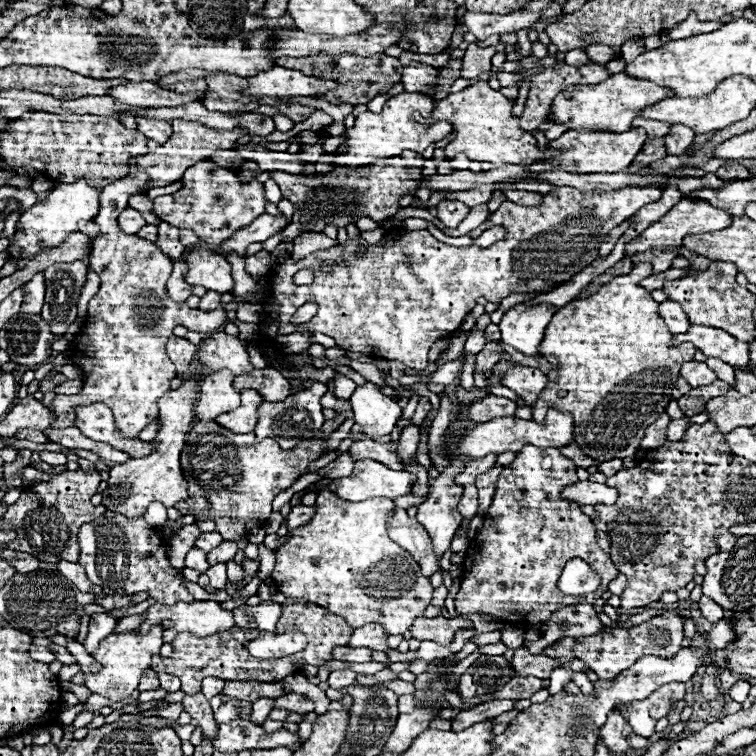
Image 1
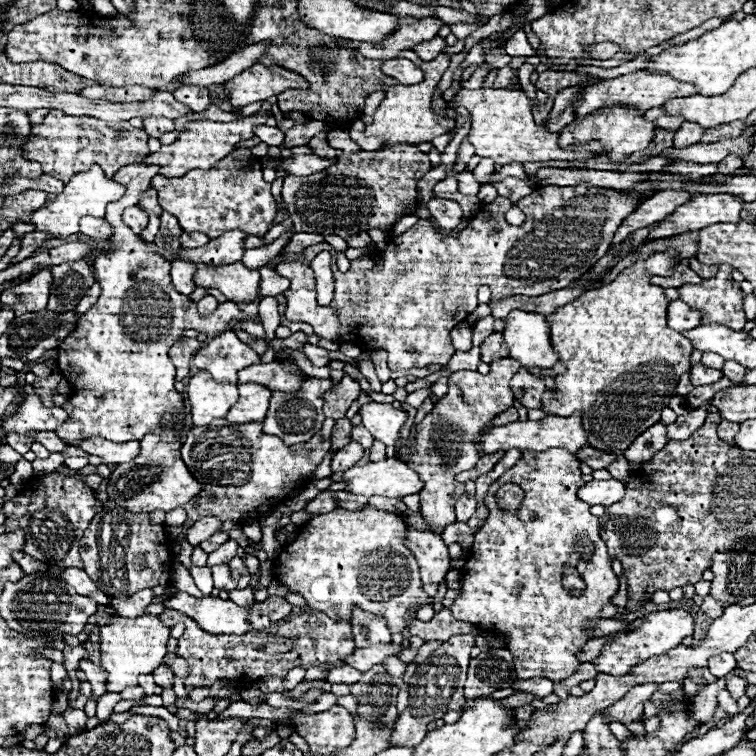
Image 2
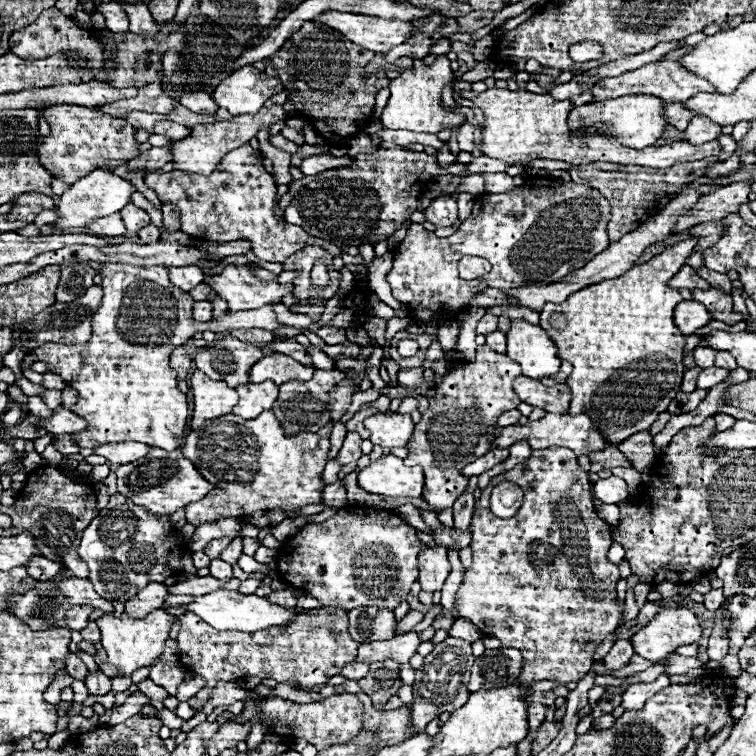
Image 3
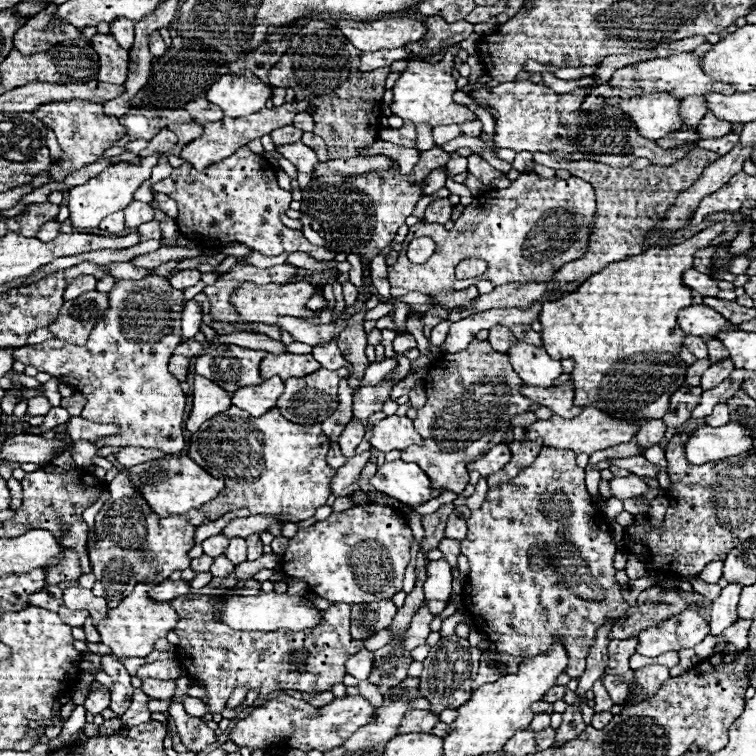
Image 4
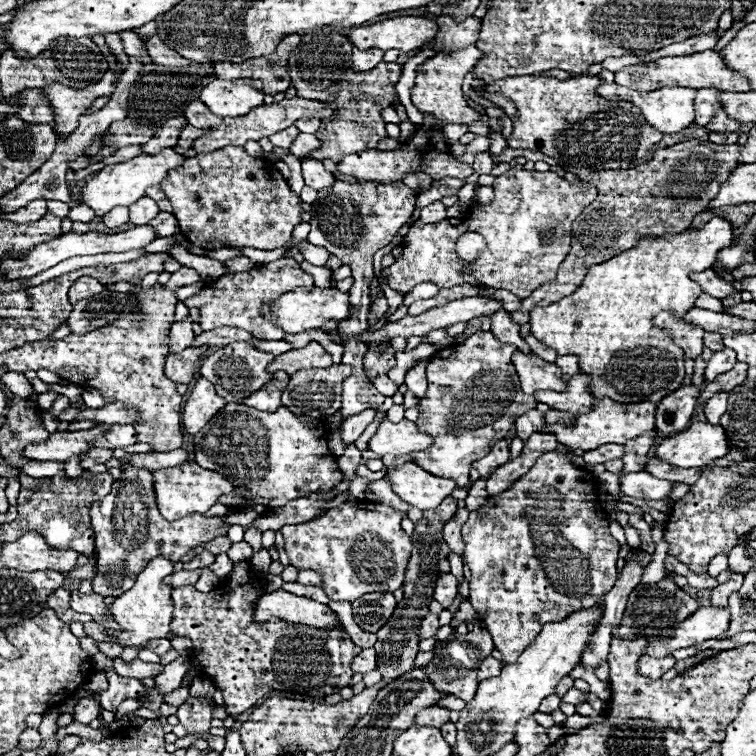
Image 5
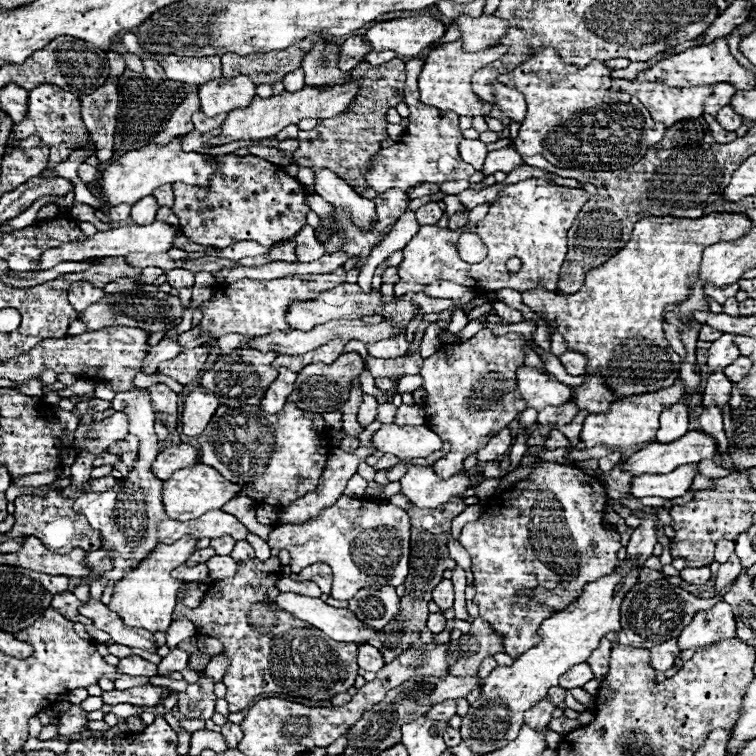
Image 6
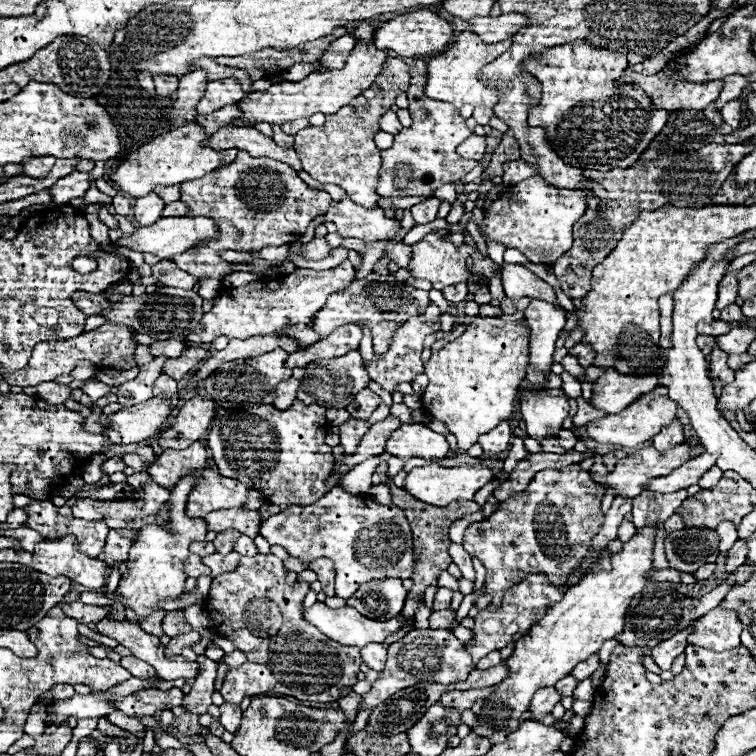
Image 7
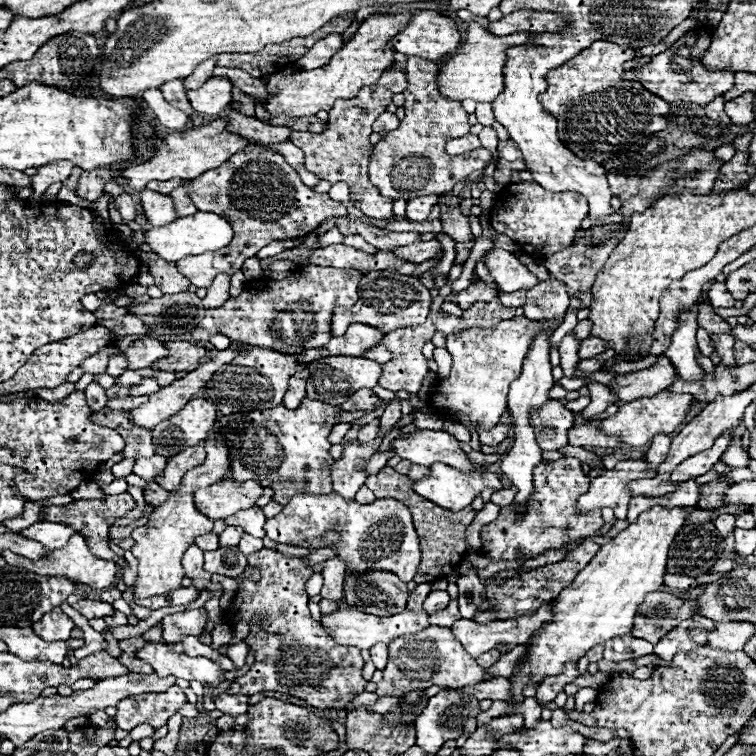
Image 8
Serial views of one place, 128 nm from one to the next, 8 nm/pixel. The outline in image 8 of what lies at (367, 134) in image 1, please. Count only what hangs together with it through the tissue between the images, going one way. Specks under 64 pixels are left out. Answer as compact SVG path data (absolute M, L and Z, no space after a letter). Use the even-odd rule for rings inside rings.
M470 22L466 30L464 44L438 68L438 88L440 94L444 94L448 100L476 100L476 102L494 102L498 94L504 90L502 80L502 68L506 50L512 46L520 46L528 40L526 32L516 32L512 36L492 36L488 34L478 22Z

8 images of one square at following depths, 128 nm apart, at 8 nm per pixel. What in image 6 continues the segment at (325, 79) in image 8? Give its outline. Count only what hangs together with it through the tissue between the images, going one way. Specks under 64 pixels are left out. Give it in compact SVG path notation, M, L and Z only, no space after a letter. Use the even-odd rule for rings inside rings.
M352 82L352 84L344 84L344 86L332 86L332 88L308 88L308 86L304 86L298 92L282 92L280 96L272 96L272 98L258 98L256 96L248 108L238 108L236 112L228 112L224 124L220 126L222 134L208 140L206 146L212 148L212 146L236 142L236 140L272 138L282 128L286 128L290 124L298 124L304 118L326 120L326 118L338 116L354 100L356 92L358 92L358 86L356 86L356 82Z

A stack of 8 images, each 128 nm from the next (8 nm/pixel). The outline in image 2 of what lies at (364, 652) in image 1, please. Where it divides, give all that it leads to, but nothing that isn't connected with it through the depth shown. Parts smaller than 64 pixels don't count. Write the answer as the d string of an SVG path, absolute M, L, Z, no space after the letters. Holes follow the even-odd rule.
M374 644L370 648L356 648L352 654L346 656L346 664L360 672L368 672L374 664L380 664L386 656L394 656L402 646L396 644Z

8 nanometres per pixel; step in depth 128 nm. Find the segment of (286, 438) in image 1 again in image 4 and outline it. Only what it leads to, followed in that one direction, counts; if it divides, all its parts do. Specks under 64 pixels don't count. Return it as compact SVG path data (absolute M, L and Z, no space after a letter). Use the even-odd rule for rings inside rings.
M320 368L304 378L290 378L284 382L284 394L278 398L276 408L282 412L282 416L290 422L298 422L298 424L320 424L324 422L328 416L332 416L338 408L338 382L348 374L346 368L338 368L338 370L326 370Z

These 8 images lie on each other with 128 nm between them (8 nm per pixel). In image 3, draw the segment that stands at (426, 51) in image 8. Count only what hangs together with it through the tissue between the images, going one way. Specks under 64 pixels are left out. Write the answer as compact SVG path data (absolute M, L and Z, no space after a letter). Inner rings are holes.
M328 10L316 16L314 22L326 24L338 32L342 32L350 42L372 50L372 52L386 52L412 34L412 24L402 20L384 20L376 16L352 14L352 12L338 12Z

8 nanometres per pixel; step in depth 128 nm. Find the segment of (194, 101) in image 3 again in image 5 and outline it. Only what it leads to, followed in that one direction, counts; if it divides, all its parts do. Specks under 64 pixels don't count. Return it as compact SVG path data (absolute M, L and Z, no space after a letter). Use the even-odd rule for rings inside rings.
M200 100L188 104L186 110L184 110L184 116L186 116L188 124L192 124L192 126L196 126L196 128L212 128L212 126L222 124L222 118L216 116L216 114L212 114L212 112L206 108L206 104L200 102Z

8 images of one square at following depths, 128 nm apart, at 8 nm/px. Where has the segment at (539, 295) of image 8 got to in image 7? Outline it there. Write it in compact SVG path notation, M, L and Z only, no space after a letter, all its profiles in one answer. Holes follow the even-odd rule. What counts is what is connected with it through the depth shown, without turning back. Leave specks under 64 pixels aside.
M530 300L530 306L524 310L524 318L530 324L530 364L526 382L534 386L546 384L546 374L550 372L552 354L556 350L556 340L560 330L566 324L562 308L548 304L544 300Z

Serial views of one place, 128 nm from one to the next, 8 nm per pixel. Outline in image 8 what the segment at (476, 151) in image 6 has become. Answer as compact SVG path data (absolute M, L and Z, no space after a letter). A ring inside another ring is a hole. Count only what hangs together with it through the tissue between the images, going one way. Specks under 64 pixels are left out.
M468 134L468 136L464 136L464 138L450 140L450 142L446 144L446 150L448 150L448 154L452 154L452 156L458 156L458 154L472 152L472 150L476 150L476 148L480 148L480 146L482 146L482 144L480 144L478 136L474 136L474 134Z

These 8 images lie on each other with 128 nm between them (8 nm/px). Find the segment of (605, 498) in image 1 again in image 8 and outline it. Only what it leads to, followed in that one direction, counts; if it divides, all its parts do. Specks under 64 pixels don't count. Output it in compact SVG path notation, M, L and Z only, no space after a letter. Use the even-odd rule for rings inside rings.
M726 430L716 442L712 448L704 450L704 452L698 452L696 456L684 460L684 464L680 464L672 476L670 476L670 482L686 482L686 480L692 480L696 476L702 476L706 474L708 470L712 470L712 466L720 460L722 452L728 448L730 440L732 440L732 432L734 430Z

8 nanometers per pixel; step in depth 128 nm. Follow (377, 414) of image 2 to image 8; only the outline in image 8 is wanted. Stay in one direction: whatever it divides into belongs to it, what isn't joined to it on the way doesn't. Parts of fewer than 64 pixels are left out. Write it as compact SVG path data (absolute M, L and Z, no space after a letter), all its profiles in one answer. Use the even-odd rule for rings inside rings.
M416 428L414 432L408 434L400 434L394 444L392 444L394 452L404 458L410 460L412 464L420 464L420 466L430 466L434 462L444 462L448 466L454 466L462 472L470 472L470 470L488 470L490 466L476 466L472 464L466 454L460 450L458 440L446 432L438 432L438 430L420 430Z

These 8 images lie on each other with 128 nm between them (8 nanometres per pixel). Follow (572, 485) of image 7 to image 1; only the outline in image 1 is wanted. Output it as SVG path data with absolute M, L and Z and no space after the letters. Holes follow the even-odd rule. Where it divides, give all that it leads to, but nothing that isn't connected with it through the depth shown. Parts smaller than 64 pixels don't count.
M524 446L516 454L514 462L502 470L492 506L484 518L484 528L470 542L466 556L464 556L462 584L460 584L460 592L456 596L456 610L460 614L480 612L480 614L490 614L504 622L518 622L518 624L534 626L540 622L548 622L550 614L560 610L562 606L578 604L582 600L592 602L592 600L600 598L602 592L606 590L608 582L618 576L610 556L596 544L596 532L594 532L592 520L582 512L582 508L578 504L560 500L562 488L568 484L574 484L578 478L576 478L576 466L572 464L572 460L568 460L566 456L562 456L556 450L558 448ZM572 558L586 560L602 576L600 590L596 590L594 594L582 596L582 598L566 596L558 590L556 582L560 578L560 572L562 572L566 560L572 560ZM520 646L514 652L514 660L512 660L512 668L520 674L520 676L536 676L536 678L550 678L550 672L558 666L558 660L552 660L544 654L530 654L524 646Z

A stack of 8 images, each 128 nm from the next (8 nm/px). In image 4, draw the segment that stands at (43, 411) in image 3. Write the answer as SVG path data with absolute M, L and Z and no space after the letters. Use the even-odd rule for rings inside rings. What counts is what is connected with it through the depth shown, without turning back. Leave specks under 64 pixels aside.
M75 392L69 397L62 398L61 407L66 408L71 416L80 416L85 403L86 398L79 392Z

